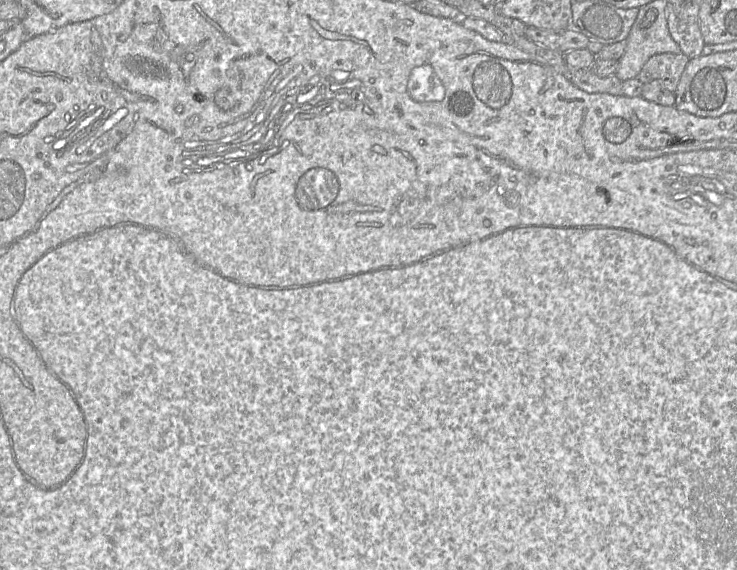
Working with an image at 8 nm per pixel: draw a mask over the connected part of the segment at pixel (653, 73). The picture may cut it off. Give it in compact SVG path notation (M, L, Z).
M683 53L656 54L644 64L636 78L643 84L660 80L667 90L675 93L680 77L689 60Z

